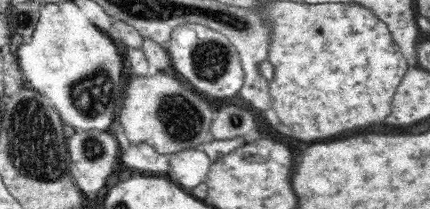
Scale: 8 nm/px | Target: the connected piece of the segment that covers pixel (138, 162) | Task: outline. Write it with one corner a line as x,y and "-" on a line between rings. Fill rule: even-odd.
145,143
131,145
121,157
127,167
143,171
146,175
147,173
165,175
170,170
170,156
157,153
153,147
146,146

